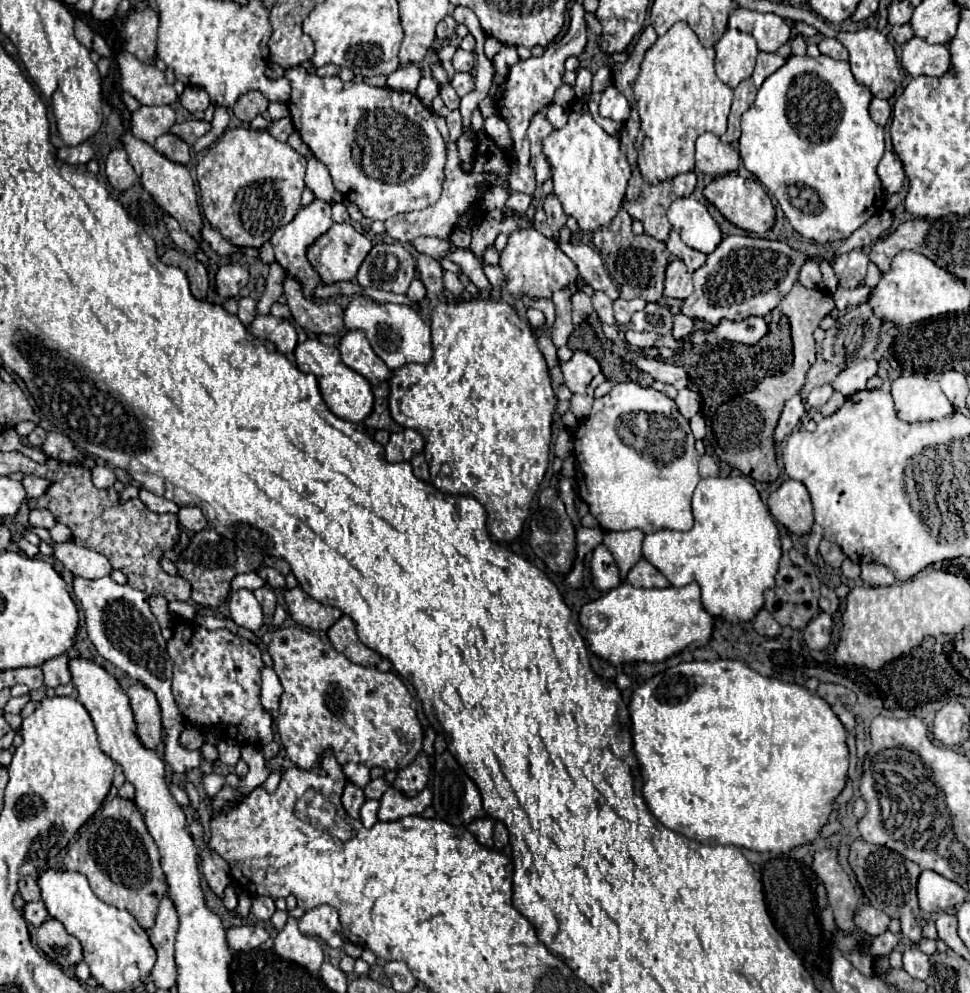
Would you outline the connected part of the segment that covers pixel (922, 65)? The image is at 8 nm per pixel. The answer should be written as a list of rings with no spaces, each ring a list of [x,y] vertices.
[[[912,37],[902,45],[900,63],[912,77],[940,77],[950,67],[950,51],[946,45],[930,45],[920,37]]]

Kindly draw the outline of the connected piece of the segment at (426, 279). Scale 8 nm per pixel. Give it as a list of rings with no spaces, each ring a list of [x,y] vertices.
[[[426,255],[418,257],[418,273],[422,283],[426,285],[428,297],[438,297],[444,291],[442,285],[442,267],[440,265],[432,265],[432,259]]]

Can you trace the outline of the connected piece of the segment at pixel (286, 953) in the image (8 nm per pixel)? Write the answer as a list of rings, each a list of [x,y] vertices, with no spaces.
[[[288,919],[286,927],[274,939],[274,951],[288,961],[294,961],[308,971],[316,973],[324,963],[324,951],[321,943],[312,936],[302,935],[298,931],[296,919]]]

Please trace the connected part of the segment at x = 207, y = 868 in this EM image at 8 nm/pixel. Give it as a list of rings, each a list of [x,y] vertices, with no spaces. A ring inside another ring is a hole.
[[[204,849],[204,851],[200,853],[200,857],[202,857],[200,871],[202,871],[202,875],[204,875],[206,883],[208,883],[208,889],[210,889],[218,899],[222,899],[222,897],[224,897],[224,889],[226,889],[228,883],[232,881],[232,879],[230,879],[230,867],[228,867],[228,863],[226,863],[222,857],[218,857],[216,853],[210,853],[208,849]]]

